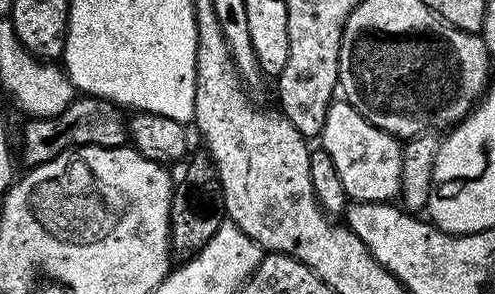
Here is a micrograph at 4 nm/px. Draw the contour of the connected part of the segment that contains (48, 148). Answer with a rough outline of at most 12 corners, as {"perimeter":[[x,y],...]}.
{"perimeter":[[76,97],[31,118],[27,168],[76,147],[121,147],[128,127],[108,99]]}

